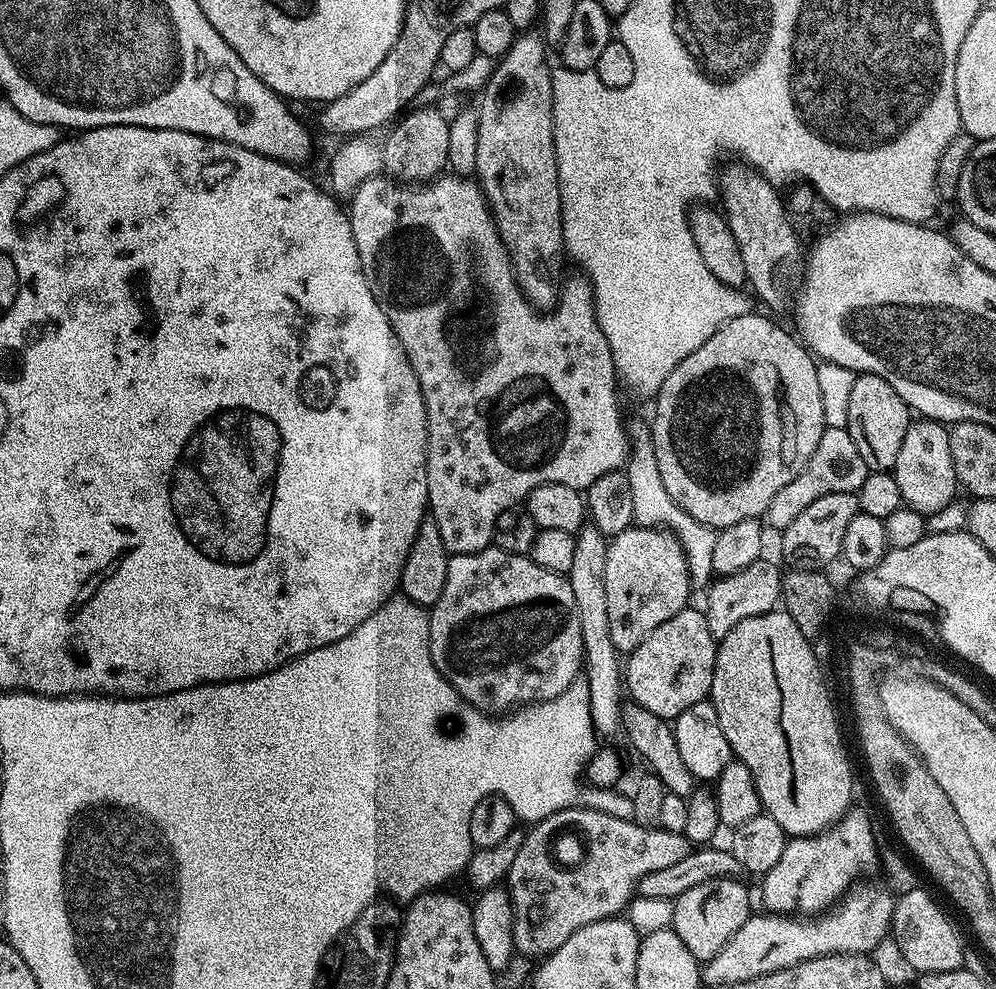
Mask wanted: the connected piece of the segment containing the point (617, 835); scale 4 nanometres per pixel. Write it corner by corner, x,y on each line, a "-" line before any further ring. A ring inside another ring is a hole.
583,806
558,810
529,828
532,829
524,832
522,850
518,850
506,877
513,908
513,946
520,956
550,956
582,926
619,917
628,899
637,895
642,876
675,866
694,850
692,841
679,832
661,827
643,828
632,819
614,818

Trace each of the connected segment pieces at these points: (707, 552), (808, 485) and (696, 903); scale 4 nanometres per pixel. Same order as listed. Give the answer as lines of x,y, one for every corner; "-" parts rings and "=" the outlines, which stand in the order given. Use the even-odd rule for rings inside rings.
636,420
627,425
626,431
630,441
626,471
630,478
630,502
634,506
635,523
642,528
662,528
676,536
686,554
693,589
707,589
714,579
712,563
716,532
710,526
698,522
698,518
690,518
690,514
686,514
686,510
682,510
682,506
678,506
678,502
670,498
666,486
662,486
662,474
658,474
658,462
654,458
651,427
645,421
643,424
642,421
=
825,427
814,454
810,454
810,462
806,462
801,472
774,494
774,502
770,502
766,513
767,527
783,530
802,514
802,510
806,510
806,506
810,506
810,502
818,502
818,498
826,498
826,494
859,493
868,473
866,462
862,462
862,454
858,454
858,446
854,446
854,438
850,438
847,427
=
725,878
702,882
700,886
690,886
686,894
677,896
672,908
672,921
670,927
673,932
682,938
686,950
694,954
694,958
701,962
707,962
742,930
742,926
753,915
752,900
748,897
748,888
740,881
740,878

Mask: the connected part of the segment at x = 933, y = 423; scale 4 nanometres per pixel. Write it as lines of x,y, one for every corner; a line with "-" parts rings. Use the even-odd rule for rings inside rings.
920,418
909,423
906,438
902,438
902,450
898,450
898,462
894,469
898,490
902,490
904,504
918,510
926,518
957,499
958,485
954,462
950,458
948,434
949,429
939,420

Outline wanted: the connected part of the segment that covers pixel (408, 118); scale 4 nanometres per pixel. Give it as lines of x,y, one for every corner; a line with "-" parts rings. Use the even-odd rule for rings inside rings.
415,108
405,111
391,125
386,143
383,171
400,182
427,182
441,175
448,163
449,117
436,108

